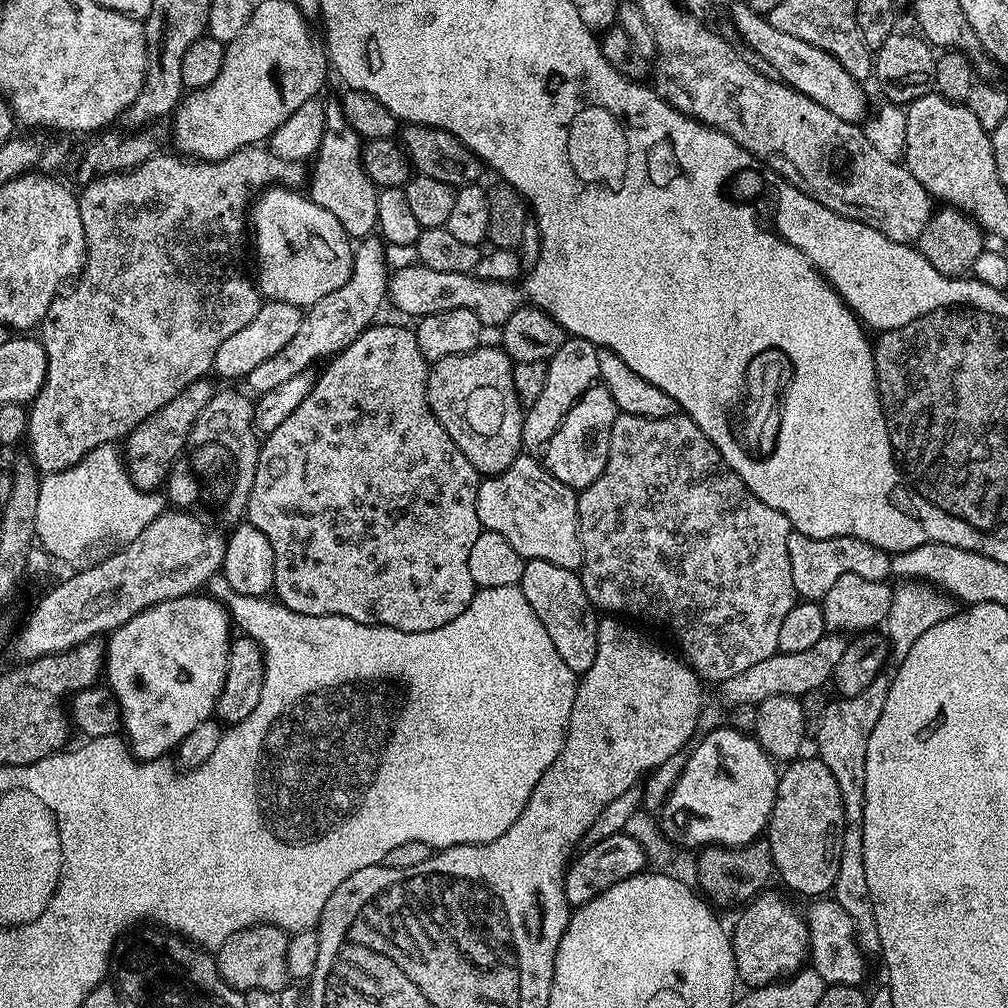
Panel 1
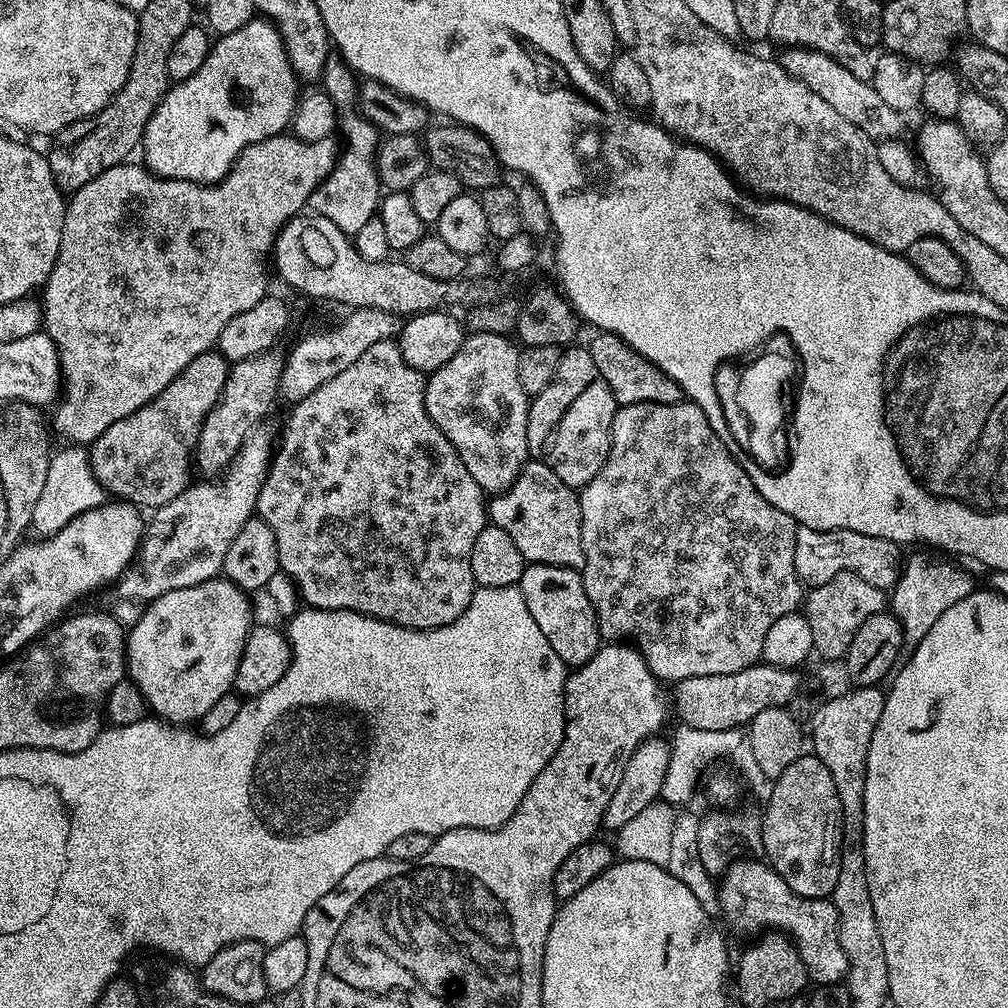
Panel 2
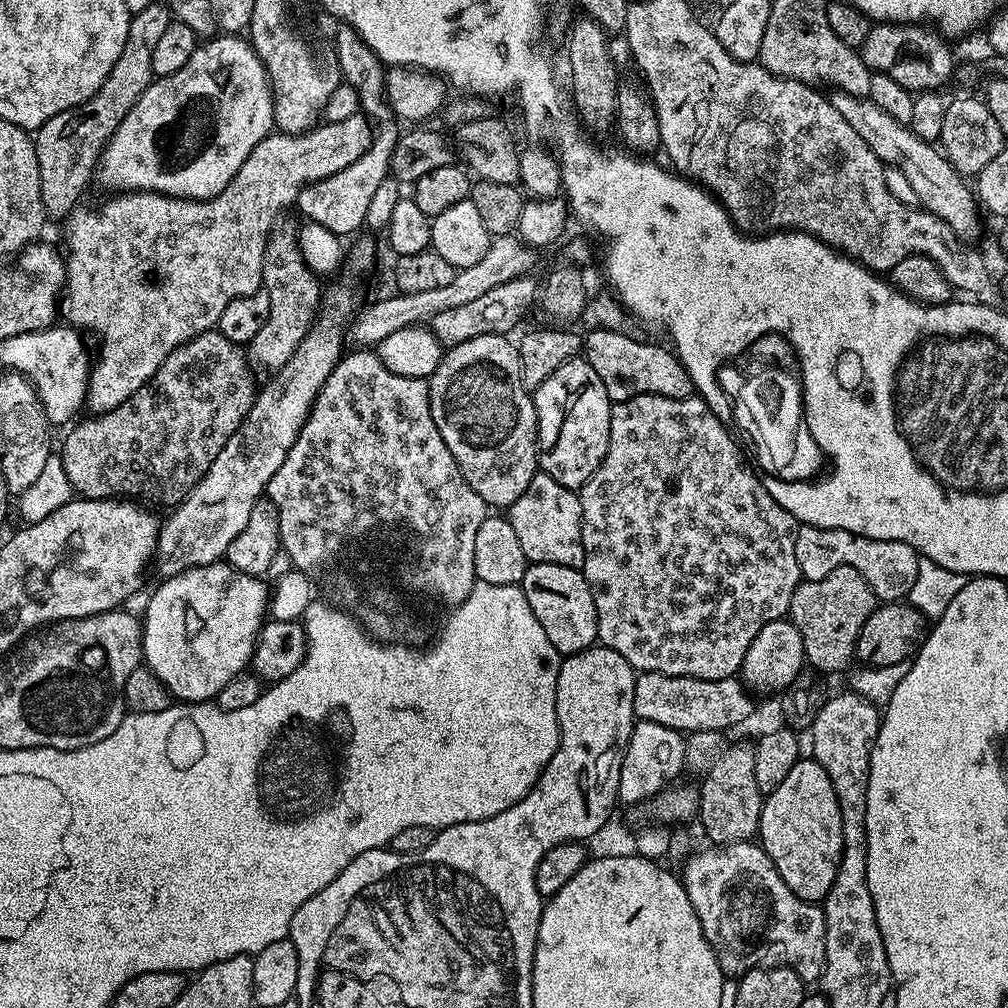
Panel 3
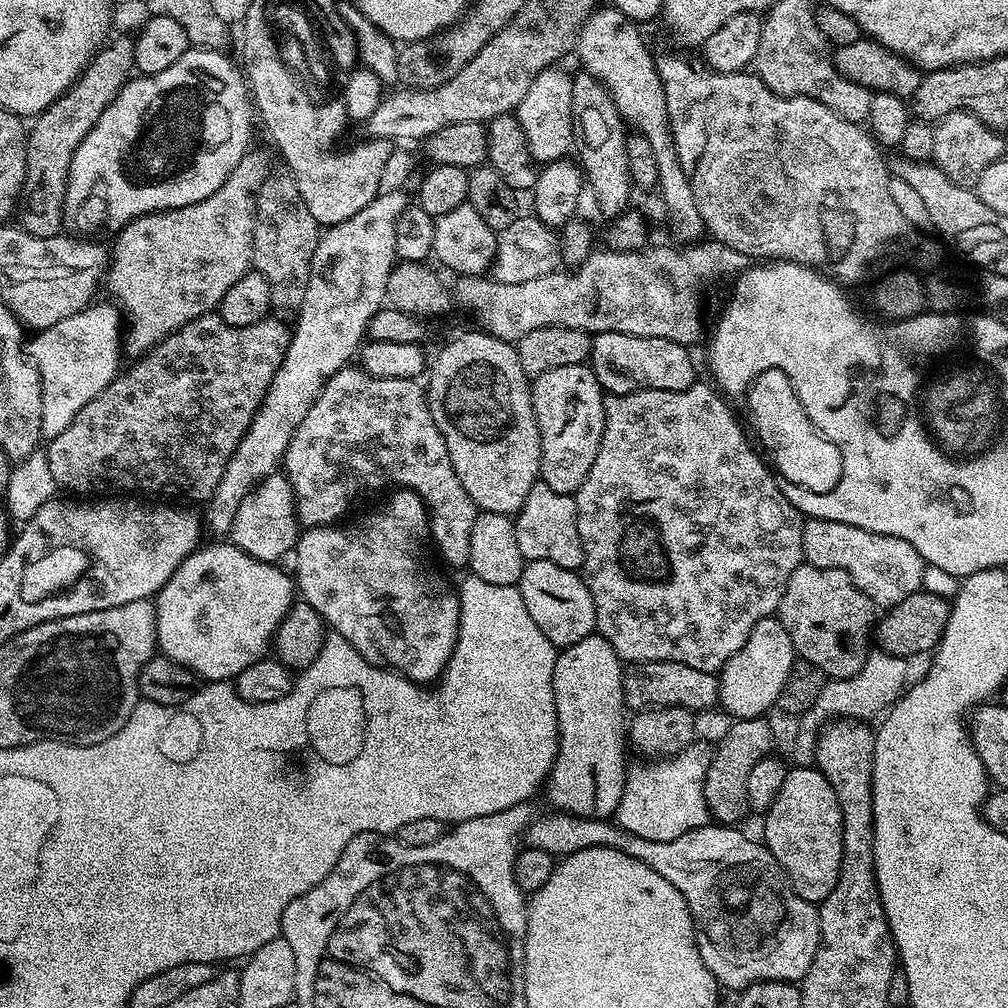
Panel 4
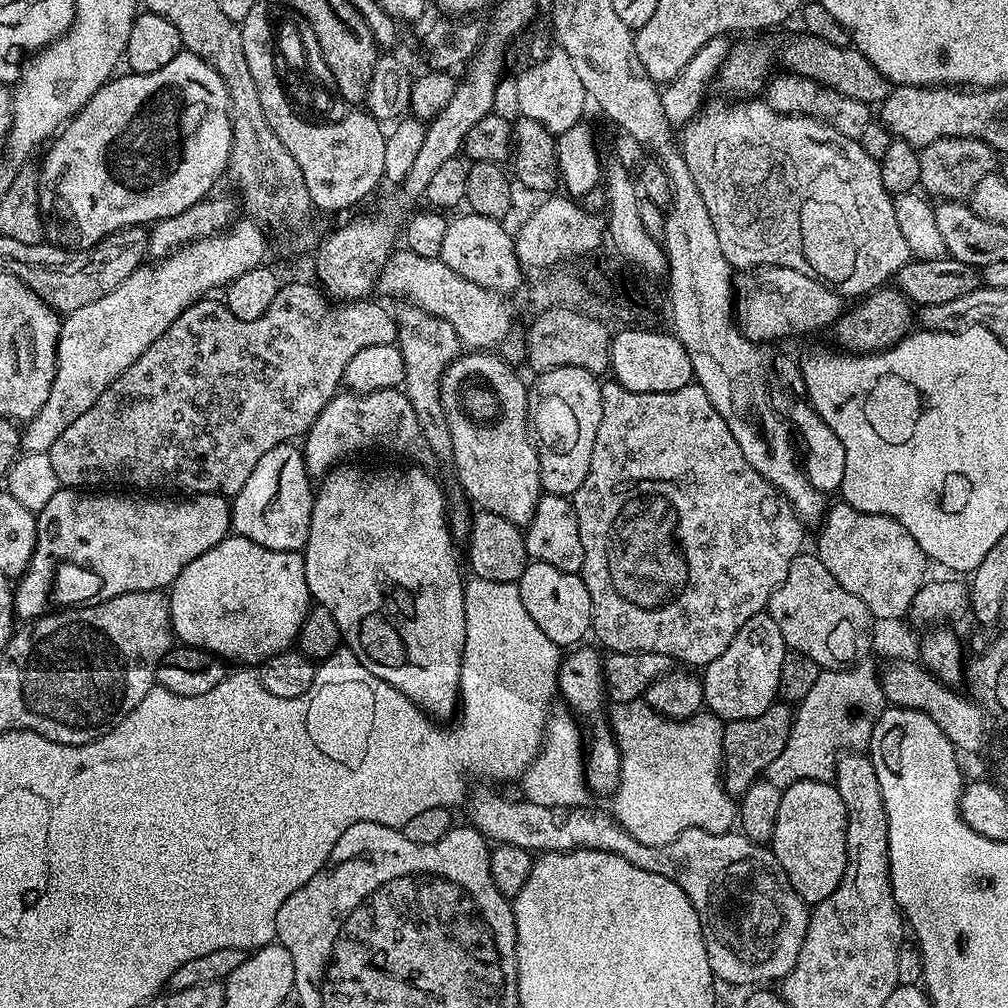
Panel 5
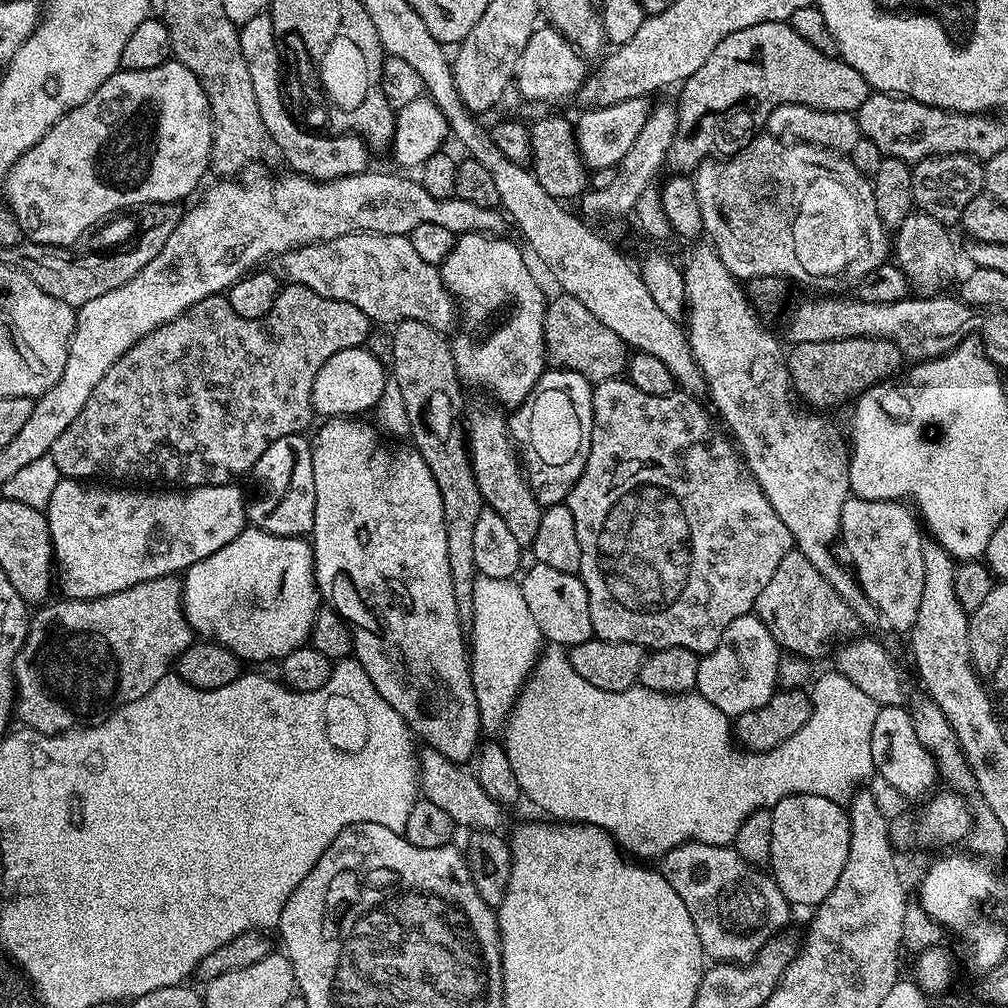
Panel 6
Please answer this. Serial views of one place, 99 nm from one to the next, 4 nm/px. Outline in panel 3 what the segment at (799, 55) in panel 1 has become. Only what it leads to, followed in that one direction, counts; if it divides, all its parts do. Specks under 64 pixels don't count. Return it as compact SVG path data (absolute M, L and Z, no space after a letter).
M833 91L830 99L834 110L838 110L838 114L842 114L842 118L854 126L854 130L858 130L862 142L874 150L881 164L898 168L906 174L914 194L918 194L919 207L942 218L942 222L946 222L946 226L950 226L950 230L954 230L954 234L958 234L961 240L976 242L980 236L980 216L982 217L978 197L969 185L968 188L964 185L967 183L935 143L918 138L918 134L914 134L909 125L890 118L882 106L870 99L838 91Z

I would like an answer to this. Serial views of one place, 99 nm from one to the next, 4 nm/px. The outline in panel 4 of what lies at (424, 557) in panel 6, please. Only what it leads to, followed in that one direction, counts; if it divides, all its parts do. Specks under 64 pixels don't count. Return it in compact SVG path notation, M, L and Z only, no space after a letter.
M396 490L393 493L393 496L377 512L370 513L361 524L326 524L323 528L310 528L301 531L294 549L294 557L296 556L294 584L299 595L300 592L304 595L301 596L303 603L314 606L314 610L318 610L325 625L335 635L346 638L346 642L350 642L350 646L354 646L354 650L358 650L358 654L362 654L362 658L366 658L366 662L377 664L380 668L391 668L394 672L400 672L407 680L412 680L421 686L428 686L439 680L444 672L444 667L450 662L456 649L456 639L460 629L460 597L453 585L451 588L438 573L424 568L424 543L429 543L430 540L428 507L424 505L424 500L416 492Z

